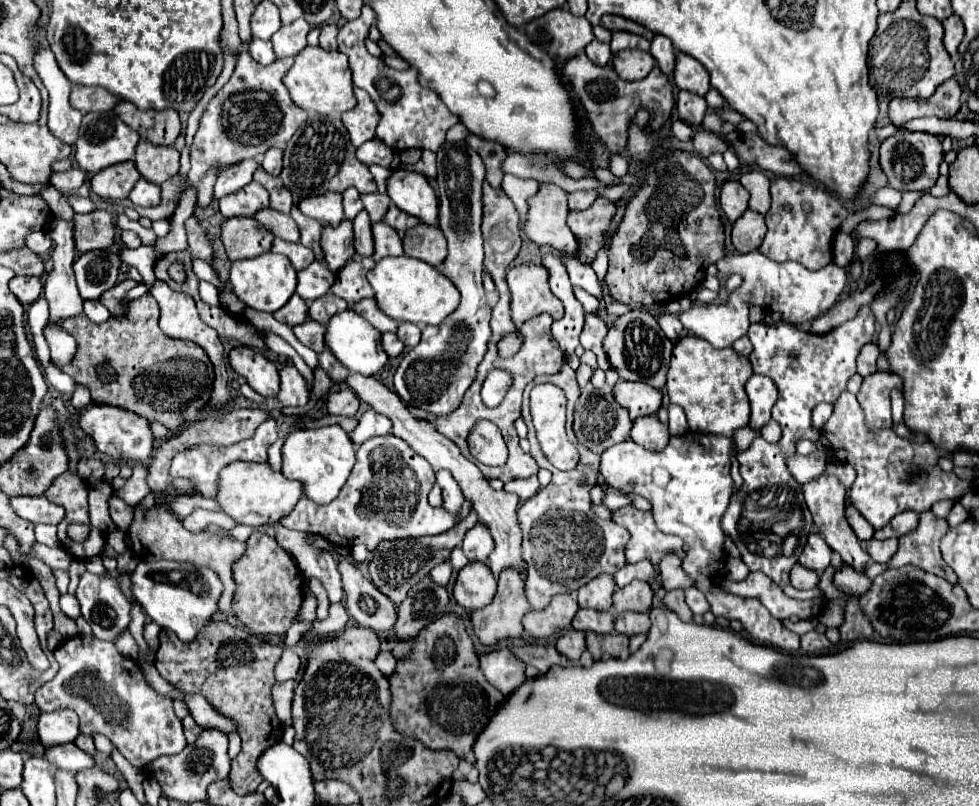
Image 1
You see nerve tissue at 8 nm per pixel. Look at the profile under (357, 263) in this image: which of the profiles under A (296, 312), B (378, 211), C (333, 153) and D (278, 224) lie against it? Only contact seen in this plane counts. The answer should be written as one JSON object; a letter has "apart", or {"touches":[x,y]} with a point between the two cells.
{"A":"apart","B":"apart","C":"apart","D":"apart"}

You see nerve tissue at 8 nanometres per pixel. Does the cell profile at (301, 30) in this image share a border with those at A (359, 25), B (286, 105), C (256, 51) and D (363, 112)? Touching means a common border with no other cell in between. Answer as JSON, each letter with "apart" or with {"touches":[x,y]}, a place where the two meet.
{"A":"apart","B":{"touches":[285,57]},"C":{"touches":[273,50]},"D":"apart"}

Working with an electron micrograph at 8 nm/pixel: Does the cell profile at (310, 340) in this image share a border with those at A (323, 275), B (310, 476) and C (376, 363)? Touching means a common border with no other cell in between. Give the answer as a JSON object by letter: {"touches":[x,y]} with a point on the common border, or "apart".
{"A":"apart","B":"apart","C":{"touches":[323,337]}}

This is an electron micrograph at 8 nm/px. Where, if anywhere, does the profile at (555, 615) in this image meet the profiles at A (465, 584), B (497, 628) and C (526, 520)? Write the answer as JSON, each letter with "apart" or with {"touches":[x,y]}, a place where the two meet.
{"A":"apart","B":{"touches":[523,624]},"C":{"touches":[551,600]}}

